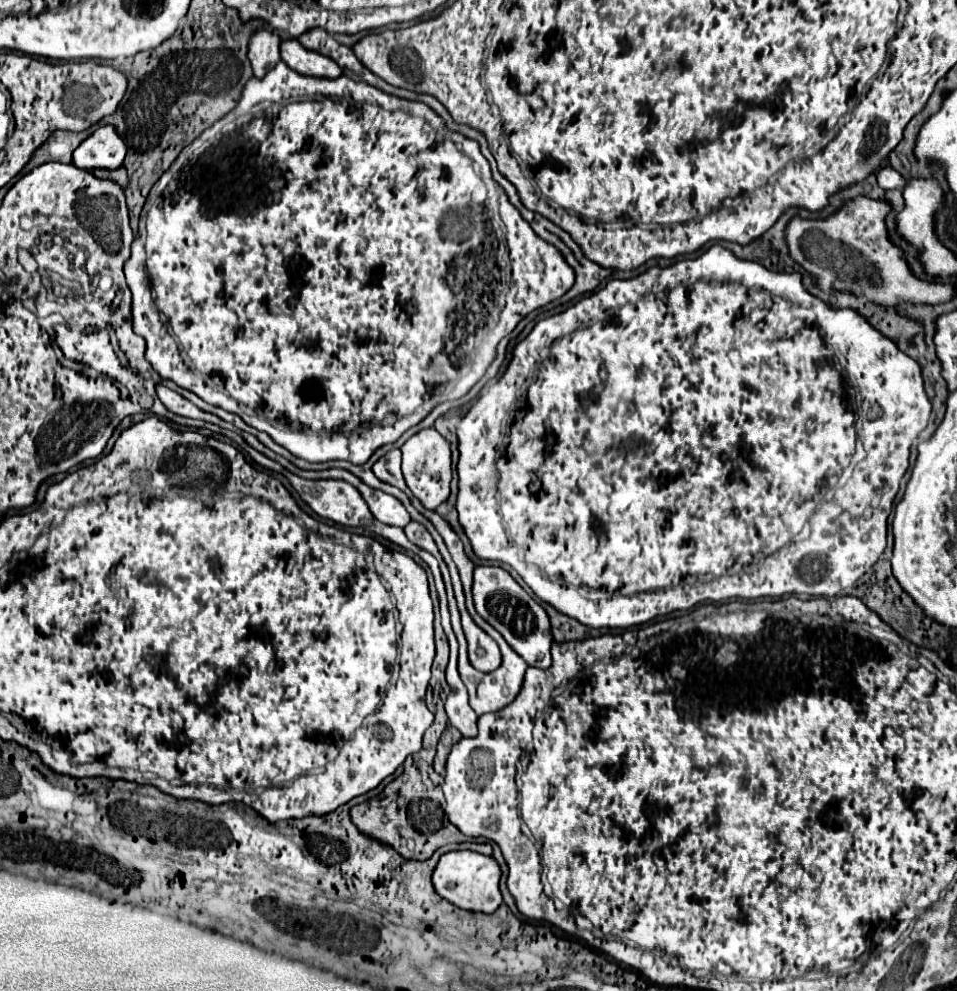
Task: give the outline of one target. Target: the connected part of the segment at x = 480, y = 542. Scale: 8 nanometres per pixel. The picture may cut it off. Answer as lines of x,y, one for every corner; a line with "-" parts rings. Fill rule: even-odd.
713,245
703,255
699,255
697,259
677,261
677,263
673,263
669,267
651,267
645,273
633,277
633,279
611,279
597,293
593,293
589,297
583,297
581,301
571,305
567,311
563,311
559,315
553,315
553,317
547,317
547,319
539,321
533,327
533,331
515,347
515,357
509,363
509,367
503,373
503,377
495,385
491,385
487,389
487,393
483,393
473,403
473,407
469,409
469,413
463,417
463,421
457,427
459,453
461,453
459,463
457,463
457,473
459,473
459,495
457,495
459,523
463,525
465,535
469,537
471,547
473,547
473,551
475,551
475,555
479,559
491,559
491,561
499,561
499,563
511,565
523,577
523,581
533,589
533,593
541,601
549,603
559,613
565,613
567,617
575,617
583,625
595,627
595,629
599,629
599,627
623,627
623,629
627,629
627,627
641,625
645,621
651,621
651,619
655,619
659,615
667,615
667,613
677,611
677,609
689,611
691,607
695,607
699,603
722,603
735,599
735,597
737,599
756,600
759,597
783,597
783,595
793,595
793,593
797,593
797,595
811,595
811,597
835,597
835,595
839,595
839,591
851,587
863,573
867,573
873,567
873,563
877,563
881,553
885,551
887,515
891,513
891,505
895,501
895,495
897,495
897,489
899,489
899,481
901,481
901,477
905,475
905,471
909,467
909,447
913,443
913,437
917,437
927,427
929,413
931,413
931,403
929,403
929,397
927,397
925,387
923,387
923,377
921,377
919,363
913,361
911,357
907,357
903,351
899,351
897,345
891,339
881,335
861,315
857,315
855,311
851,313
847,309
845,311
829,309
821,299
817,299
811,293
807,293
807,289
801,283
801,275
799,273
773,273
773,271
767,271
763,265
759,265
755,261
743,261
743,259
735,257
731,251
727,251
721,245
-
825,337
831,339
837,347
827,343
-
837,353
841,357
845,357
845,361
847,361
847,367
845,367
847,375
859,387
859,393
861,393
861,411
859,411
859,415
857,415
857,401
855,401
855,395
853,395
855,389
851,389
851,395
845,395
845,387
843,387
845,379
843,379
841,367
837,367
839,363
833,361
833,359
837,359
-
603,367
607,367
607,399
603,399
-
619,403
623,403
623,419
619,419
-
857,417
861,419
861,429
857,431
857,435
863,441
863,447
867,451
867,459
863,459
855,467
853,477
849,479
847,485
844,485
839,480
839,473
849,465
849,459
851,459
851,455
855,451
855,421
857,421
-
503,441
507,443
507,447
501,449
501,457
497,457
497,451
503,445
-
761,503
767,509
767,513
763,511
-
821,507
827,507
827,517
821,517
823,521
813,519
813,527
811,527
811,515
817,509
821,509

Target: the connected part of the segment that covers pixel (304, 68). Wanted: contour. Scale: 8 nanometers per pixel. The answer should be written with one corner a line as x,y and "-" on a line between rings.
283,39
281,41
281,61
285,61
293,71
301,75
315,75
315,77
339,77
339,65
317,51
307,51
297,39

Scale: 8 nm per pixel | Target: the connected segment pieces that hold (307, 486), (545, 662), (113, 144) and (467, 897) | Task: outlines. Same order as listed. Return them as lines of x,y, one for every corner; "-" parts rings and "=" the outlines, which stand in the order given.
285,471
283,475
289,479
289,483
293,485
293,489
299,493
299,497
301,497
319,517
331,519
331,521
335,521
335,523
339,523
339,525
345,525
345,527
361,527
361,529
365,529
365,531
369,531
369,533
387,537
387,539
391,539
393,543
397,543
399,547
403,547
403,549
407,549
407,551
423,551
423,549
419,549
417,545
413,545
413,543
407,539
407,535
405,535
403,529
377,523
377,519
371,515
367,503
363,501
363,497
359,495
359,491
357,491
353,485
349,485
349,483
345,483
345,481
333,481
333,479
307,481
307,479
301,479
301,477
297,477
297,475
289,473
289,471
=
475,567
473,575
473,599
477,613
495,627
503,639
517,651
529,665
533,667
549,667
551,653
549,647
553,643
551,625
545,609
531,597
527,591
505,571
503,567
=
111,125
99,127
91,133
75,151
73,165
85,171
91,169
115,169
125,159
125,143
119,139
119,133
=
449,851
439,859
433,871
433,887
443,899
461,909
493,913
503,903
499,891
499,877
501,867
491,855
481,855
475,851

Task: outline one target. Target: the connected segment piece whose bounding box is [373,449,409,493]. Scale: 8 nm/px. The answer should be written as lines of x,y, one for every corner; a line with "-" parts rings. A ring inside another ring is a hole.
393,449
389,451
387,455
383,455
375,465
373,465
373,473
377,479
389,483
389,485
395,485
399,489
403,489
405,493
409,493
409,489
405,487
405,479
401,475
401,451
399,449

